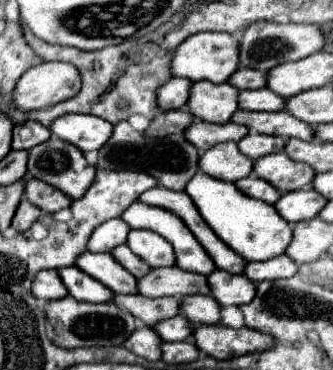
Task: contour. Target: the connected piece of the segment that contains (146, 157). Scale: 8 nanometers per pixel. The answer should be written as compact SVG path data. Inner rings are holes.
M120 122L114 126L114 132L110 140L98 150L98 168L108 168L108 170L140 170L148 172L150 176L158 178L164 188L178 190L182 192L190 178L198 170L198 160L200 154L198 150L182 136L182 134L172 134L166 138L144 138L128 122Z

